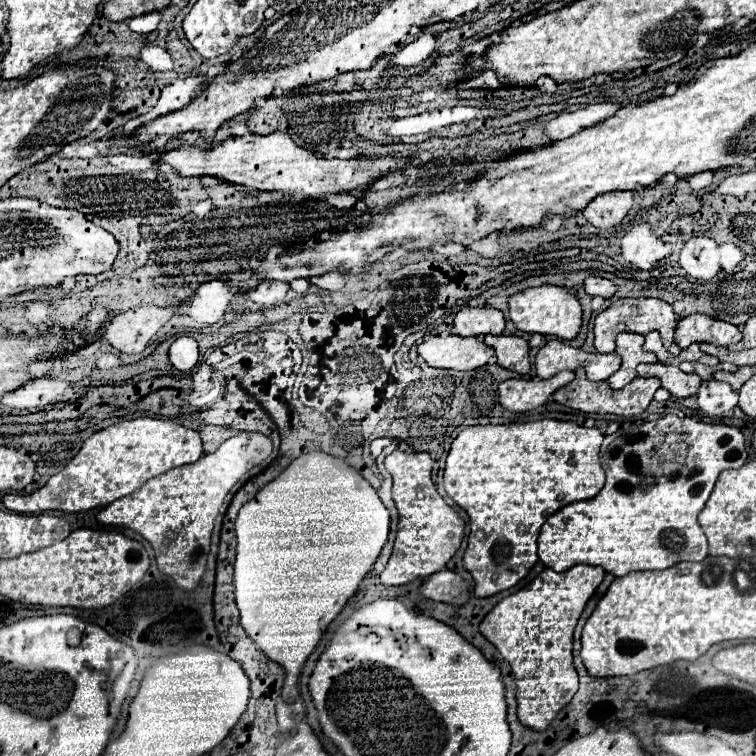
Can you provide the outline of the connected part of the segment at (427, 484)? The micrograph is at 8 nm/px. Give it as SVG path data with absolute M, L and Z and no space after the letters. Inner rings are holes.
M395 450L385 458L385 468L393 476L393 500L399 510L399 532L393 554L379 576L385 586L403 586L439 572L461 546L465 524L459 514L439 496L431 480L431 466L433 460L427 452L405 454Z

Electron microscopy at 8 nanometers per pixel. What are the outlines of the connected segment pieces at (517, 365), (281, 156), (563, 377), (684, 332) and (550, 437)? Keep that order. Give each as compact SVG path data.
M501 334L485 336L485 342L495 350L497 364L517 374L529 374L529 344L521 336Z
M273 132L269 136L245 134L241 138L227 138L209 150L203 150L199 146L181 146L163 152L157 162L173 166L181 176L213 176L229 184L239 184L265 192L303 192L307 196L329 196L363 188L367 182L405 166L409 158L381 156L353 160L321 160L309 150L297 146L287 134Z
M563 370L549 380L505 380L499 384L499 402L509 412L529 412L543 406L555 390L567 386L573 378L575 374L571 370Z
M693 314L679 320L675 330L675 342L681 348L687 348L693 342L709 342L715 346L729 346L741 340L741 332L737 326L715 320L705 314Z
M549 418L507 426L467 426L453 440L447 454L443 486L447 496L469 514L471 532L463 562L475 580L475 596L493 596L525 578L537 562L537 536L547 518L571 502L589 500L601 492L605 486L605 470L599 460L601 442L603 434L599 428Z

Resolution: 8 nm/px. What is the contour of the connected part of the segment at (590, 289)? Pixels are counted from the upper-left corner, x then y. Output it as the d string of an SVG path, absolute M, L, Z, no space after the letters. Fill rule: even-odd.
M587 276L585 278L585 292L589 296L601 296L601 298L611 298L617 292L617 286L607 280L607 278L599 278L599 276Z

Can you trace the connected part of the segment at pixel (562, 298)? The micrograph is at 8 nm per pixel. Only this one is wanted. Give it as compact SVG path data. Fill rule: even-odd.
M543 284L537 288L527 288L521 292L515 292L509 298L509 318L513 324L523 332L539 332L543 336L555 336L561 340L573 340L579 334L583 312L577 296L561 286Z

